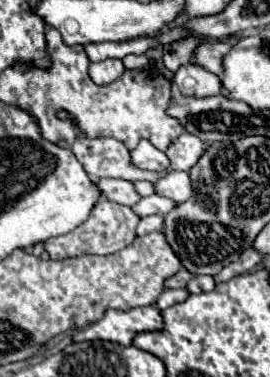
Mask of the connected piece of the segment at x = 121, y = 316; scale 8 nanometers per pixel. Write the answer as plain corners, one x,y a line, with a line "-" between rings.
135,307
131,311
107,309
103,319
79,329
73,335
73,341
113,341
119,345
131,345
133,337
141,331
161,329
161,313
155,307

